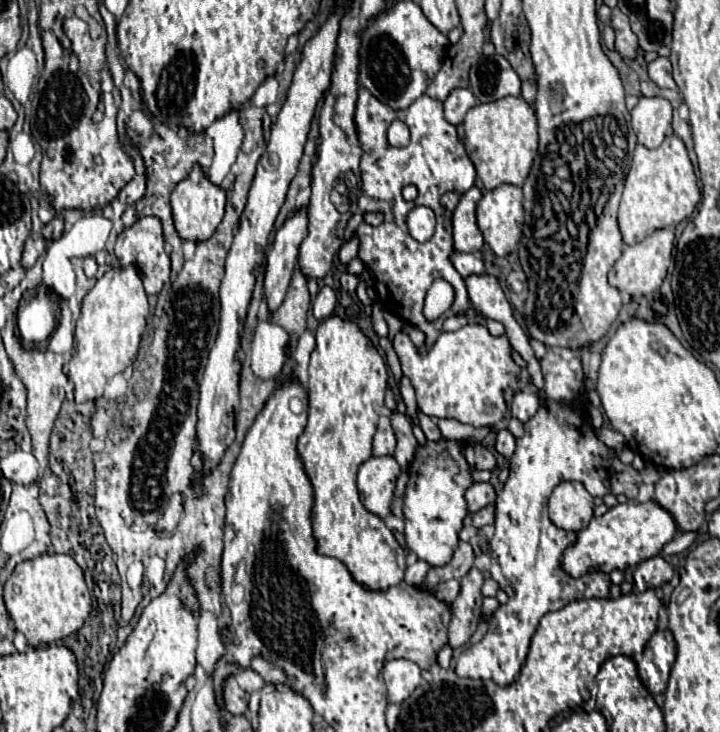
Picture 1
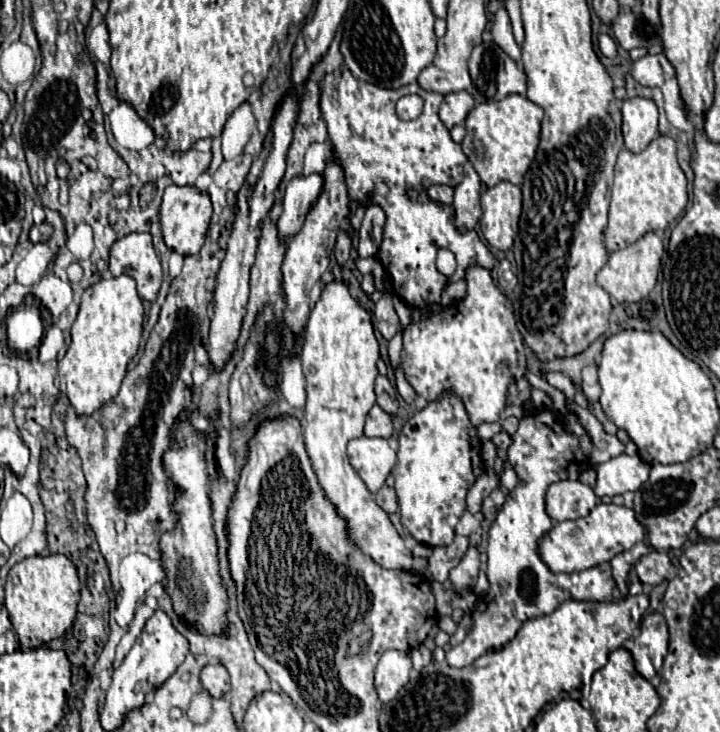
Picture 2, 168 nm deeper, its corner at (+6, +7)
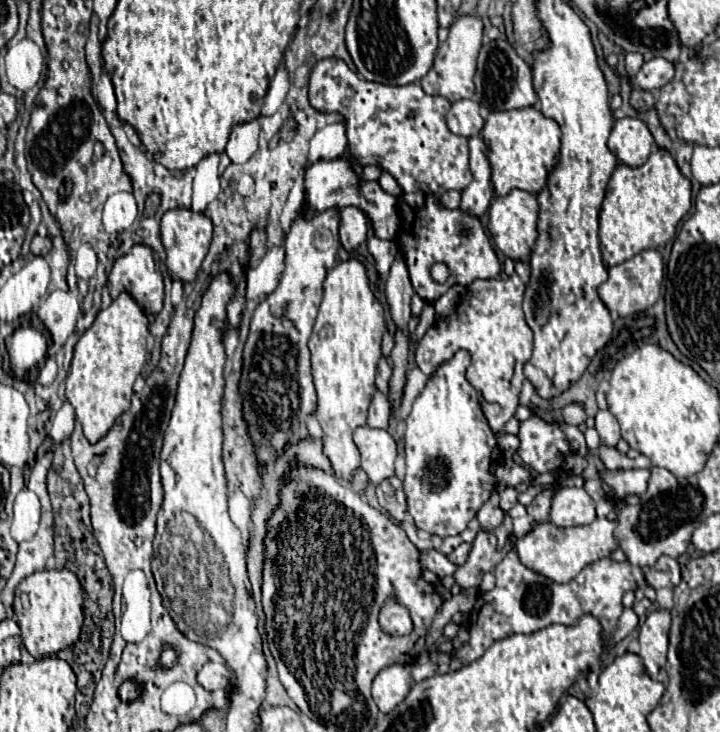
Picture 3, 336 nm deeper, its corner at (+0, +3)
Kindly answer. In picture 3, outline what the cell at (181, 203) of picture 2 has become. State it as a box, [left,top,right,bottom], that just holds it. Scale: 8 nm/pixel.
[161,208,213,282]

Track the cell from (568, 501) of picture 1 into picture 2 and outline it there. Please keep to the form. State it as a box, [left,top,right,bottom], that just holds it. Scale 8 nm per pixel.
[547,482,597,522]

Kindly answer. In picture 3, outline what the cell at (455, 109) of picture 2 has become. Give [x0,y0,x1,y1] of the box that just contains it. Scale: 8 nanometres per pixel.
[447,100,483,136]

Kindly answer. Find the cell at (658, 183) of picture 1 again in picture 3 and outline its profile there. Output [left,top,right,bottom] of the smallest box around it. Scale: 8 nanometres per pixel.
[599,148,691,266]

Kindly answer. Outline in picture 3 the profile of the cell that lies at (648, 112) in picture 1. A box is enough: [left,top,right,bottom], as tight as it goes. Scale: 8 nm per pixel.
[607,116,655,168]

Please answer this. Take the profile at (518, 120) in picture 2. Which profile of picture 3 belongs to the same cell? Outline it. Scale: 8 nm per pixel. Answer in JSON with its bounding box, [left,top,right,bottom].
[481,106,561,196]

